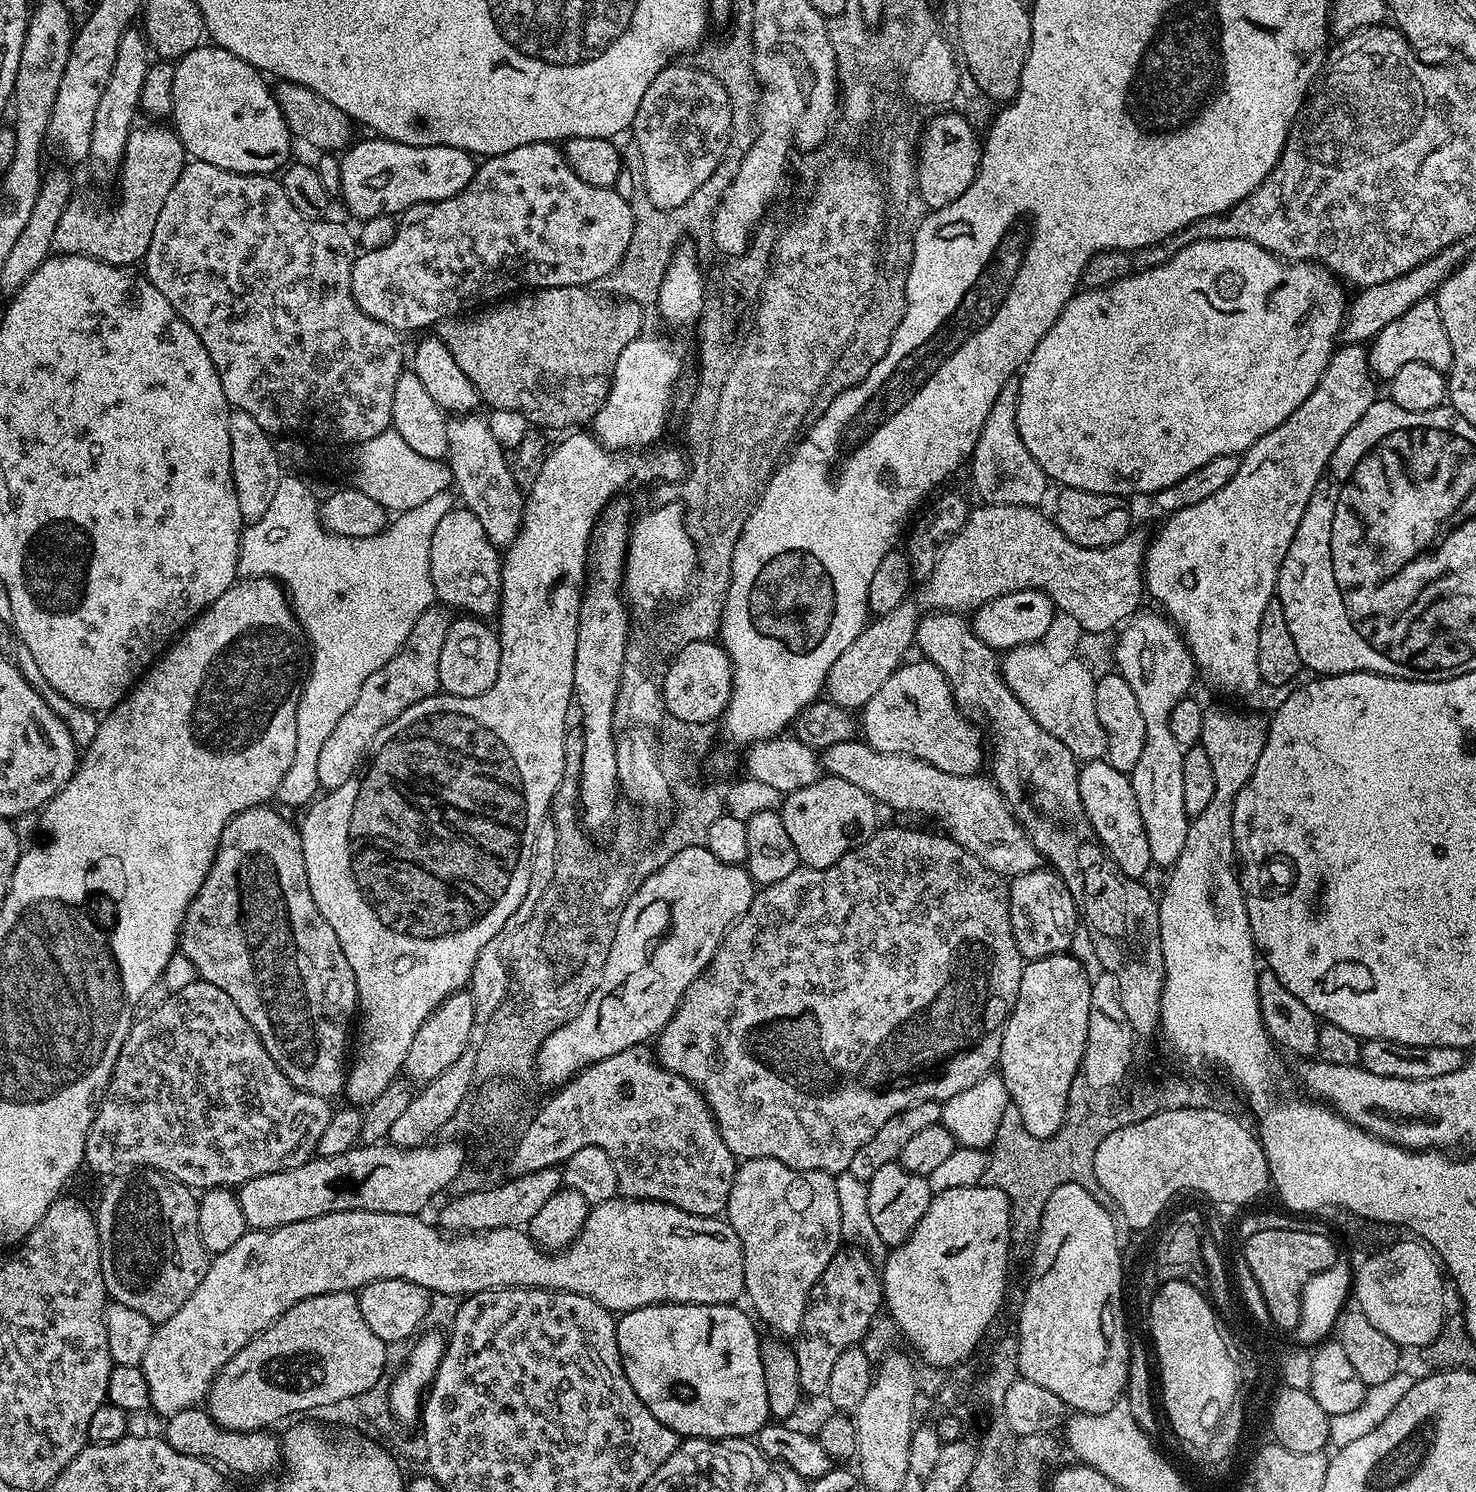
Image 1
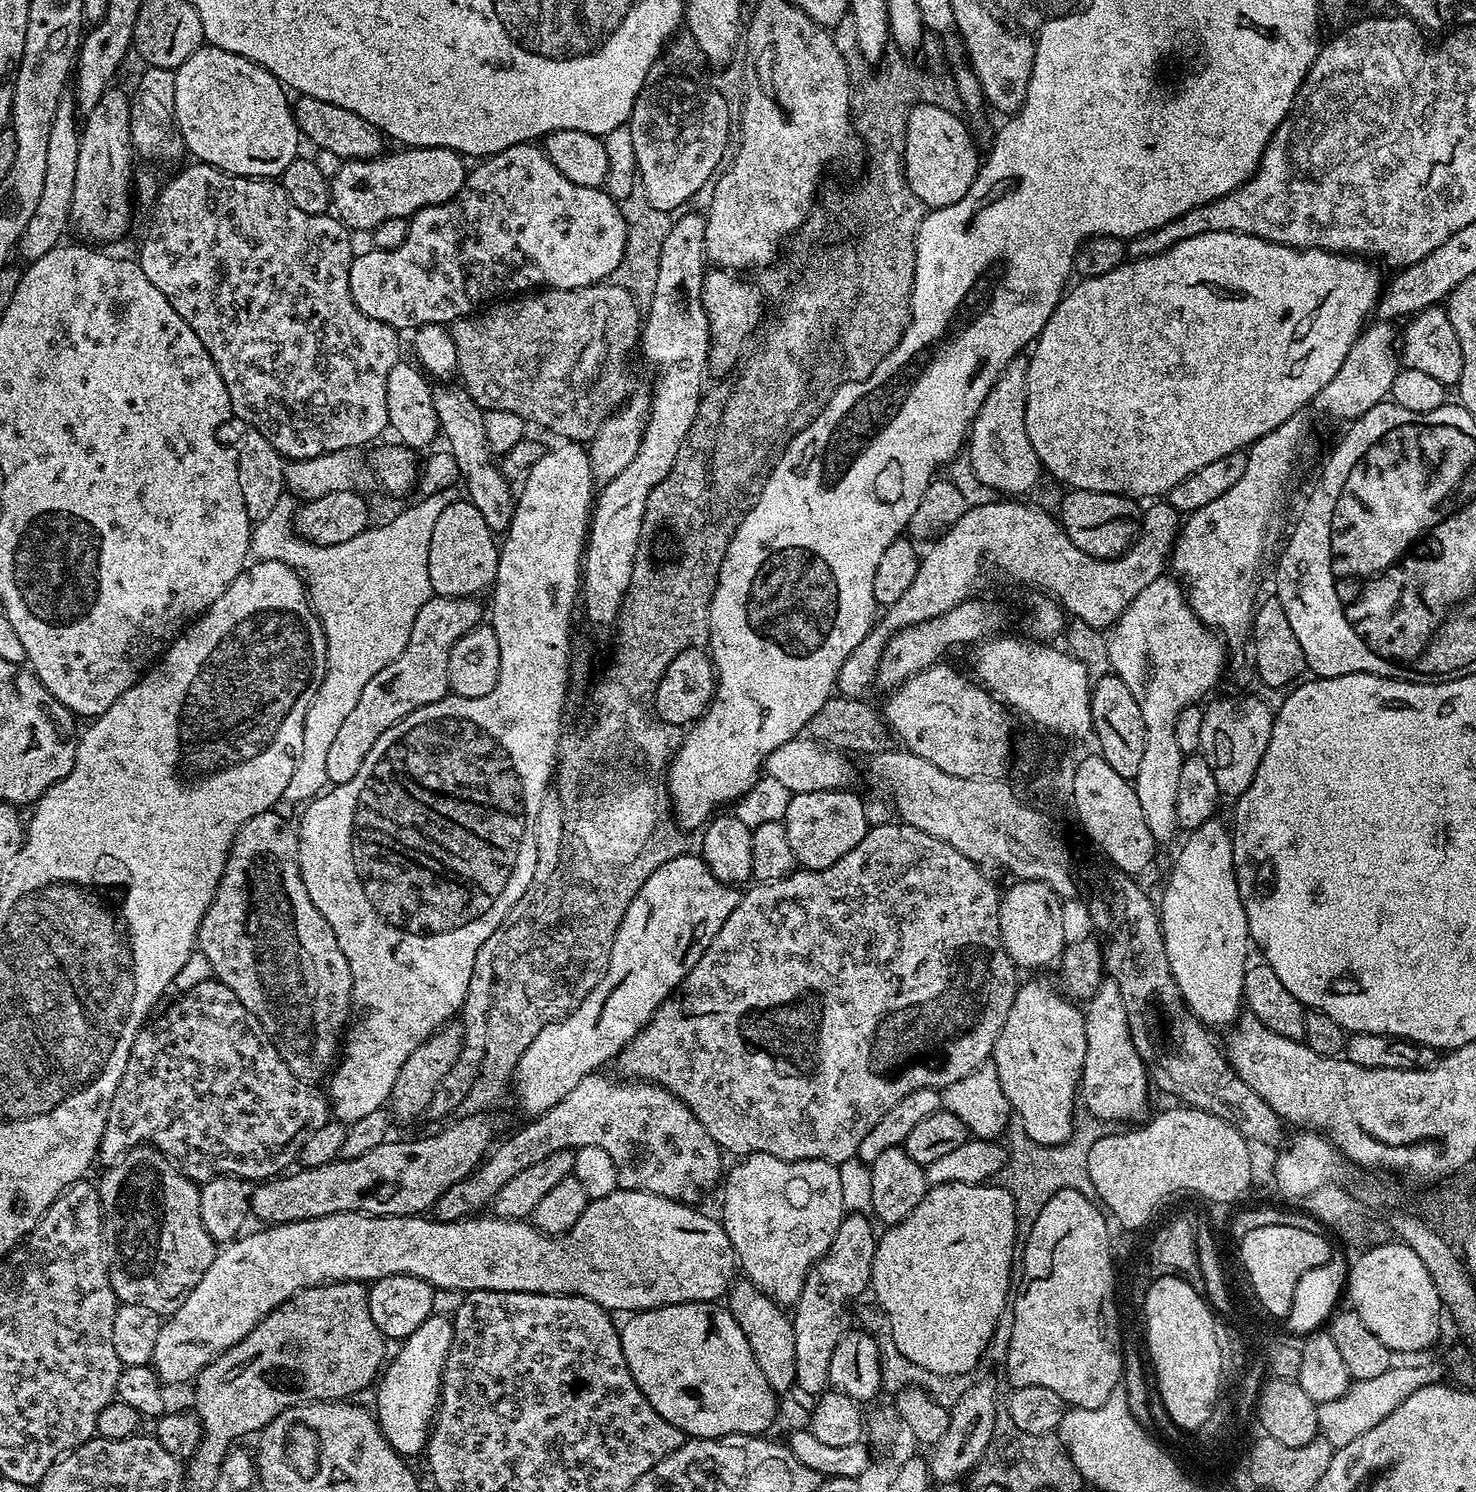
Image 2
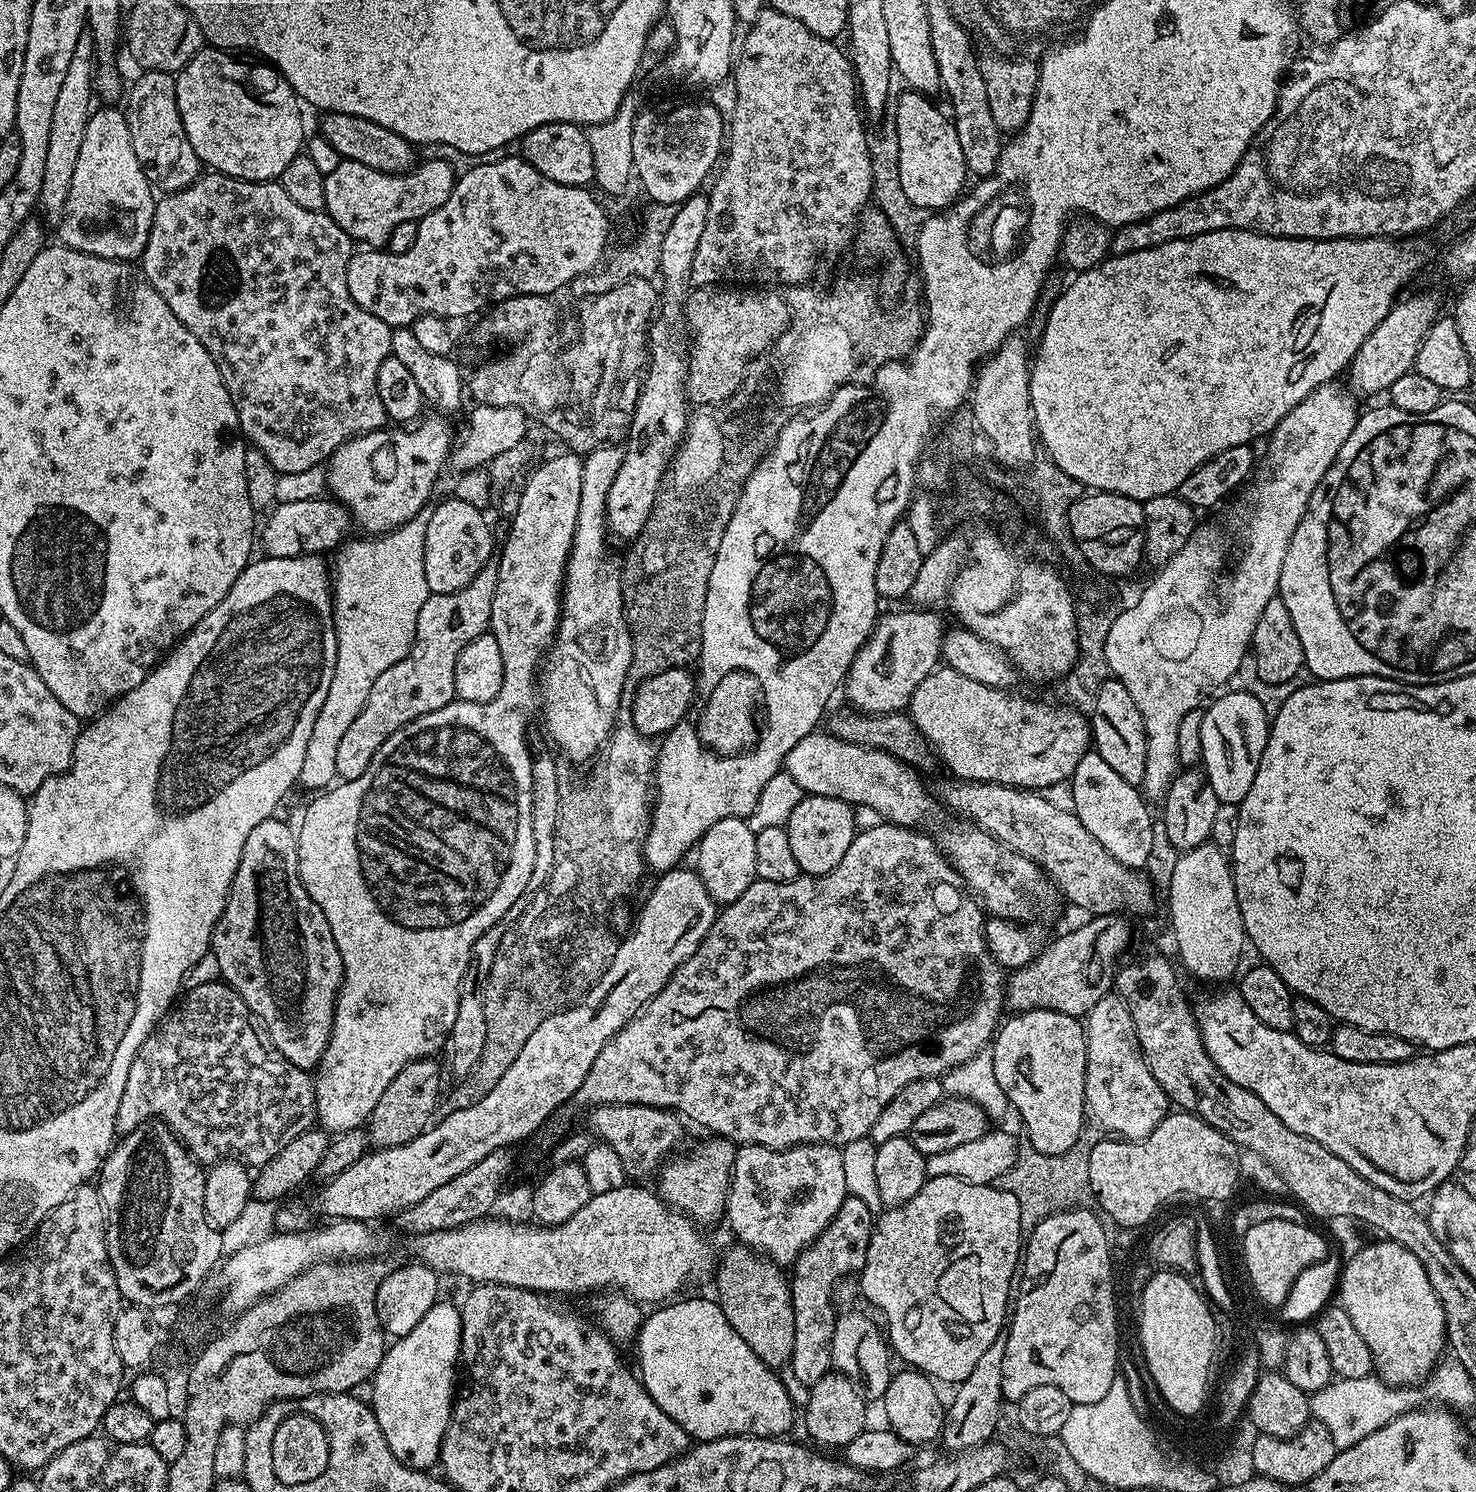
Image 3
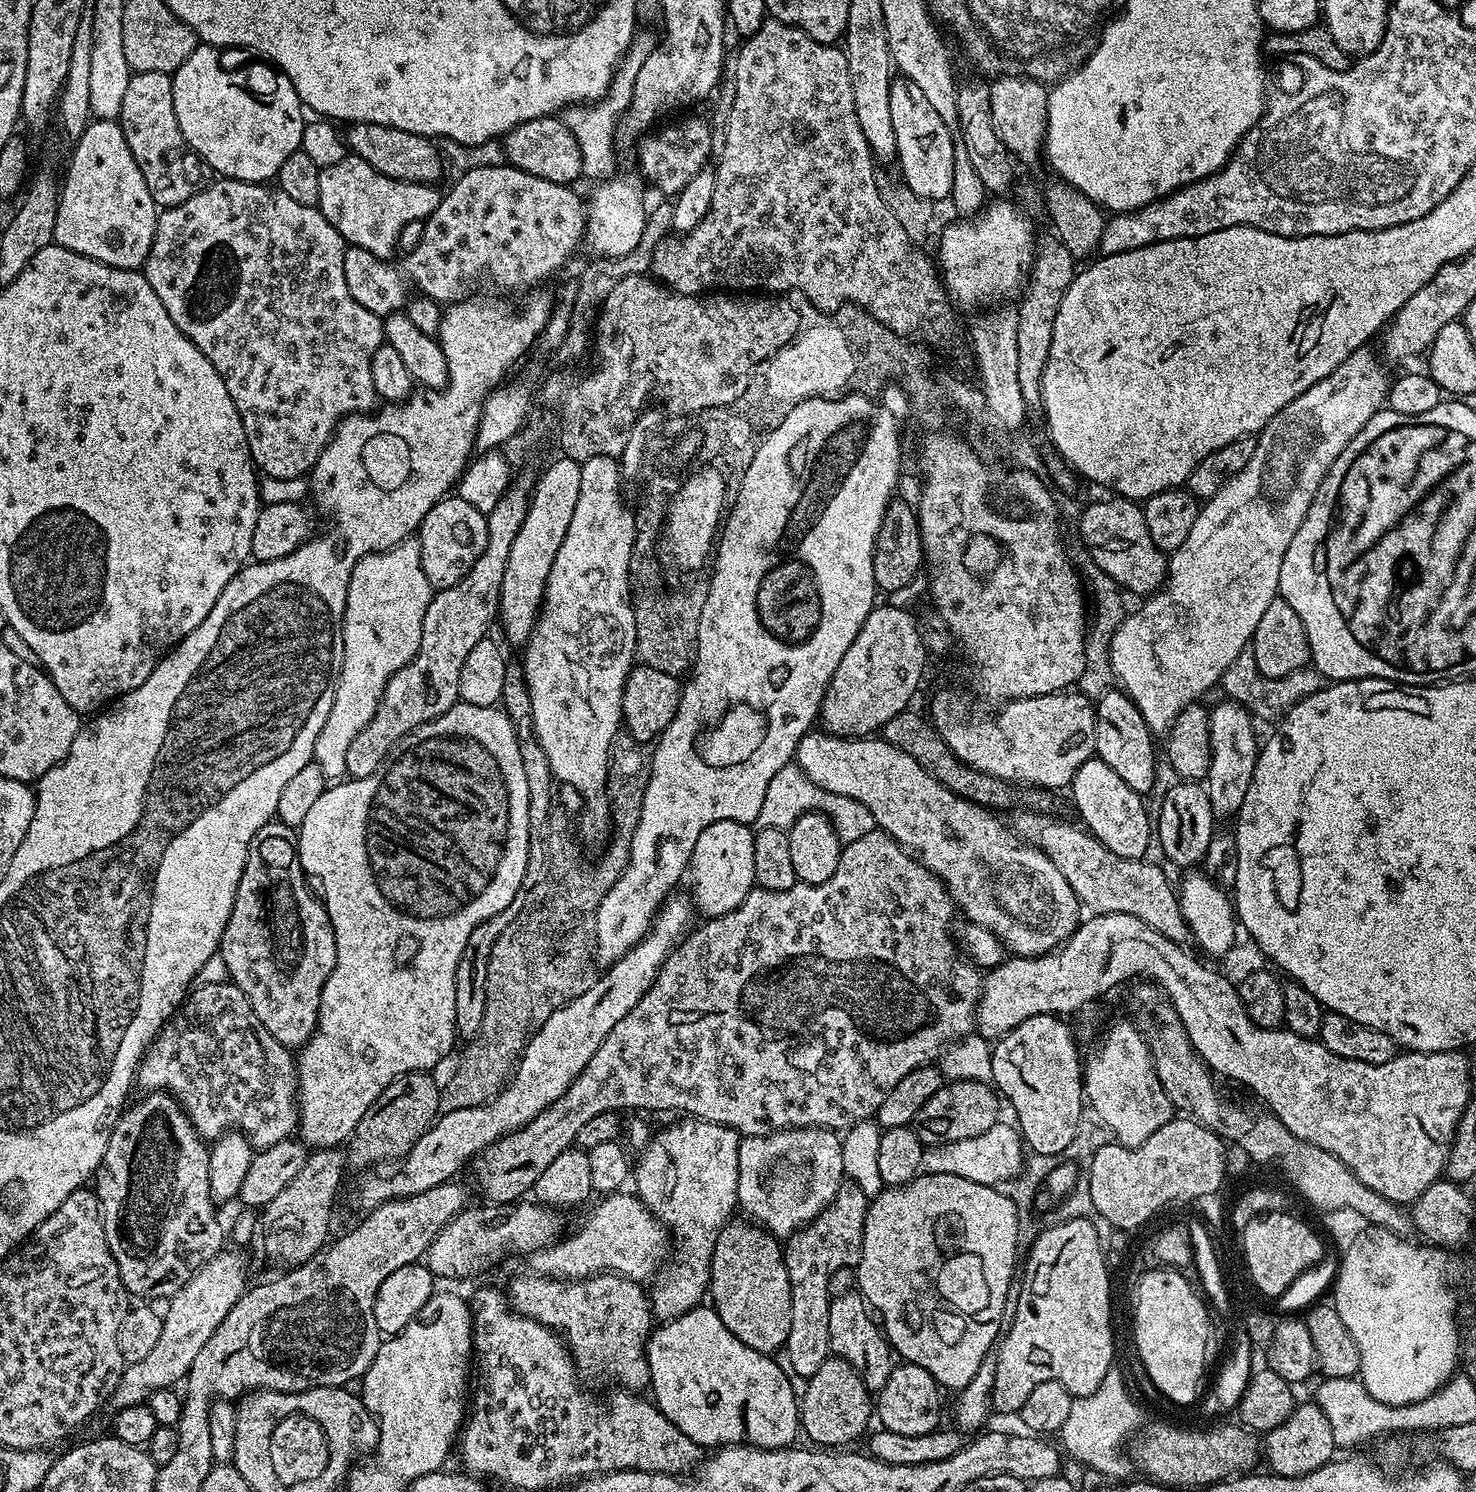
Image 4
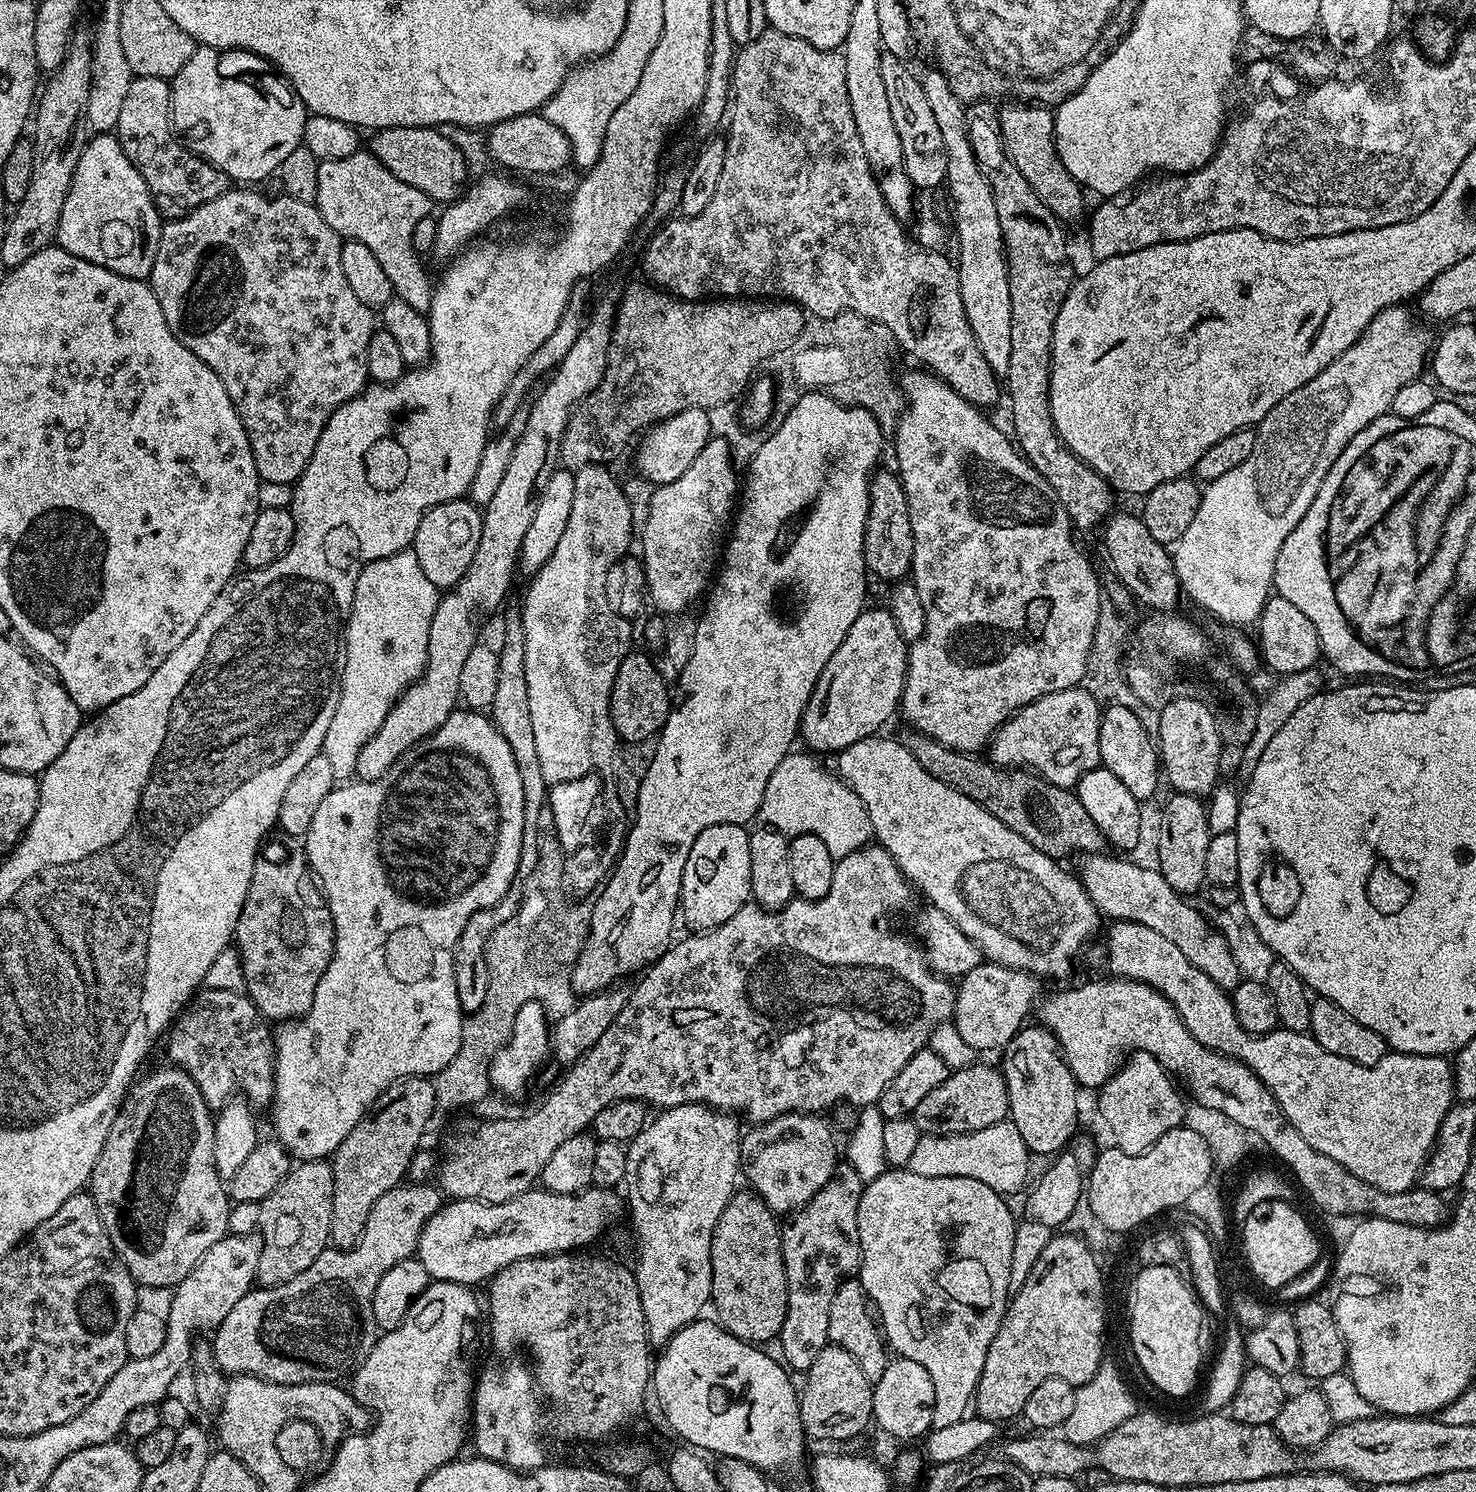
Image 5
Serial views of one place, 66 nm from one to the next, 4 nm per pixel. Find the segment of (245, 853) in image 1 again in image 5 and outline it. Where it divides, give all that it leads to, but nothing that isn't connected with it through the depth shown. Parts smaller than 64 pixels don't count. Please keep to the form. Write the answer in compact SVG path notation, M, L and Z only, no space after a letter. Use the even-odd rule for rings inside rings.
M296 838L280 839L284 840L265 843L256 857L250 890L242 906L242 914L238 914L234 937L235 951L240 953L246 994L268 1022L283 1022L305 1016L310 1002L314 1000L314 990L318 990L318 982L322 982L322 974L326 974L326 966L330 966L332 951L336 948L332 915L310 875L303 843Z

